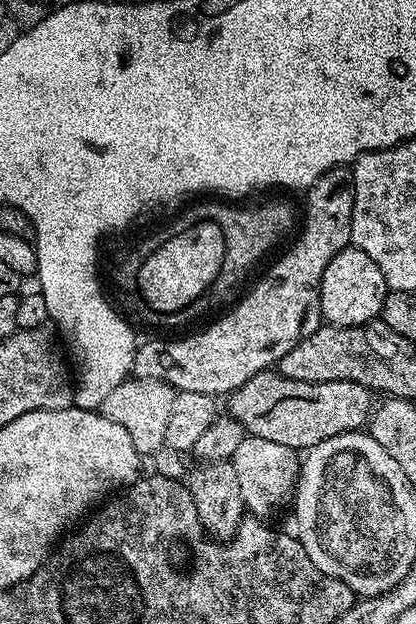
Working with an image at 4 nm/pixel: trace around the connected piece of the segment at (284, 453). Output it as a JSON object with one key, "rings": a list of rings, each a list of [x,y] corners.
{"rings":[[[247,435],[239,443],[229,461],[239,475],[245,511],[250,516],[267,517],[265,515],[273,515],[288,499],[290,502],[294,498],[301,459],[298,452],[289,446],[278,445],[275,441]]]}

